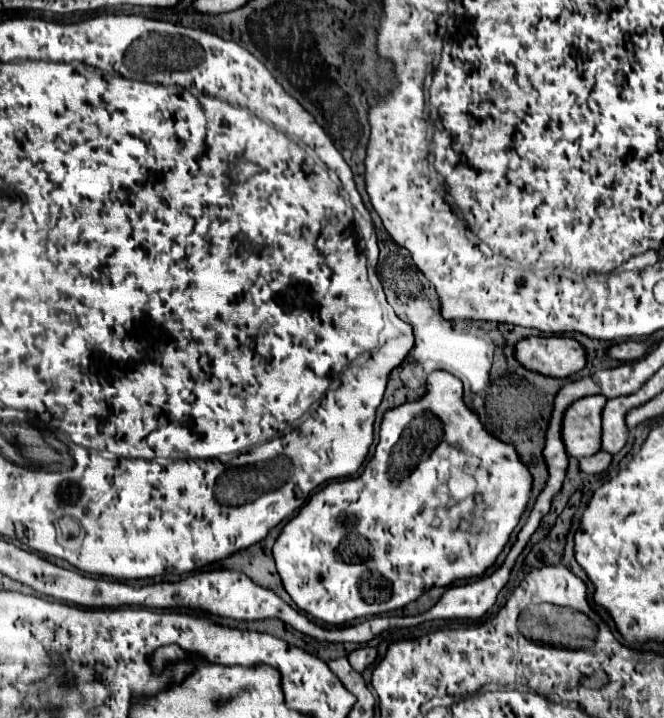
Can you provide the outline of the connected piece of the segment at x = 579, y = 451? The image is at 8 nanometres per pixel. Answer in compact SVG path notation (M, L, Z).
M586 396L576 400L564 416L562 440L566 452L572 458L594 456L602 448L602 408L606 406L606 396Z

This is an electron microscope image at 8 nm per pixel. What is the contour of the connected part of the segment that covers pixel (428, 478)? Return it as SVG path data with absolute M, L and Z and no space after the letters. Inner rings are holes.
M428 380L426 382L426 392L418 400L404 402L402 406L386 410L386 414L382 418L382 424L380 424L380 440L378 440L378 446L374 450L374 456L366 464L366 470L358 478L336 480L336 482L330 482L328 486L324 486L282 528L278 540L274 542L274 548L272 548L274 560L276 560L276 568L278 568L278 574L282 578L284 588L290 594L290 598L294 600L294 604L300 610L304 610L306 614L310 614L312 618L316 618L316 620L322 620L322 622L334 624L334 626L342 626L342 624L348 624L348 622L358 620L358 618L378 616L378 614L402 608L402 606L418 600L422 596L422 592L432 588L432 586L446 588L446 586L454 584L456 580L466 580L466 578L482 576L496 562L496 558L500 556L500 552L508 544L510 534L514 532L514 528L518 526L522 514L526 512L526 506L530 502L530 494L532 494L532 474L530 474L528 464L522 462L522 458L516 454L516 448L512 444L506 444L506 442L498 440L498 438L490 436L486 426L480 422L478 414L464 402L462 382L456 380L456 384L450 384L450 382L432 382L432 380ZM450 466L458 466L458 468L466 470L468 474L476 476L478 490L476 490L476 496L472 496L472 498L468 498L468 500L464 500L464 502L460 502L460 504L456 504L452 508L446 508L446 502L448 502L446 478L448 478ZM396 472L400 474L400 480L394 480Z

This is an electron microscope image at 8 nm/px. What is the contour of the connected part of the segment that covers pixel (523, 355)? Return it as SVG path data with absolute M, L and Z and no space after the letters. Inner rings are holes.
M530 336L516 344L516 358L534 372L568 378L588 364L588 354L570 336Z

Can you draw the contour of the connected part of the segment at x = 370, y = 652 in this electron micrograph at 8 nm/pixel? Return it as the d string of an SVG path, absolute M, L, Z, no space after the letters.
M364 646L364 648L354 650L354 652L348 656L348 660L350 660L350 664L352 664L352 668L354 668L356 672L362 672L362 670L366 670L370 664L376 662L376 656L378 656L376 648Z

